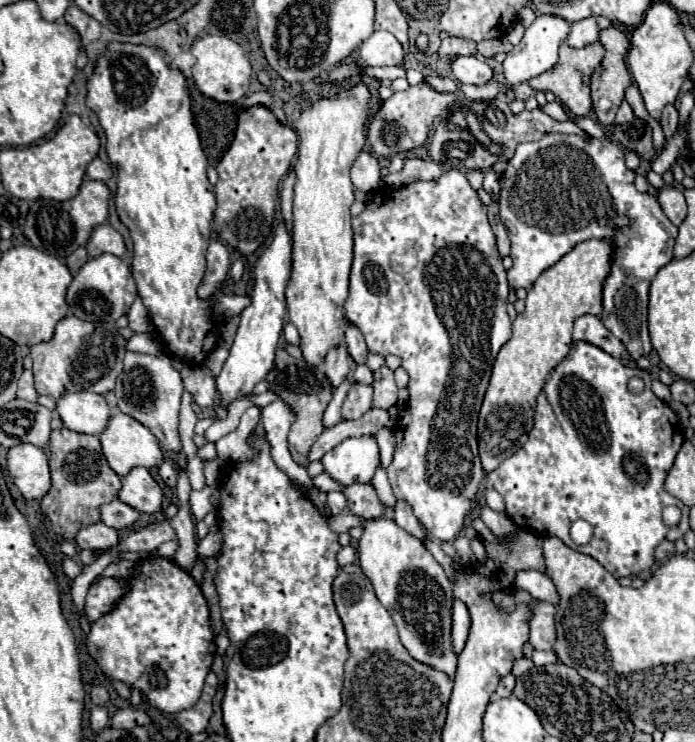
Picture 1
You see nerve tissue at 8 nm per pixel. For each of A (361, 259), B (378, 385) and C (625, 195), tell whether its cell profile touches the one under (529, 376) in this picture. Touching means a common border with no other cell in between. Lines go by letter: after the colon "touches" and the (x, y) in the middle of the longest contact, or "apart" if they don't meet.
A: touches (483, 397)
B: apart
C: touches (608, 269)

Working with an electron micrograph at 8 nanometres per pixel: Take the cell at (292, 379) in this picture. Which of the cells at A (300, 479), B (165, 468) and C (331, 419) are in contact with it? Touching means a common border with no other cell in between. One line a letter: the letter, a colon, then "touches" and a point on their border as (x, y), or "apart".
A: touches (288, 432)
B: apart
C: touches (325, 409)

